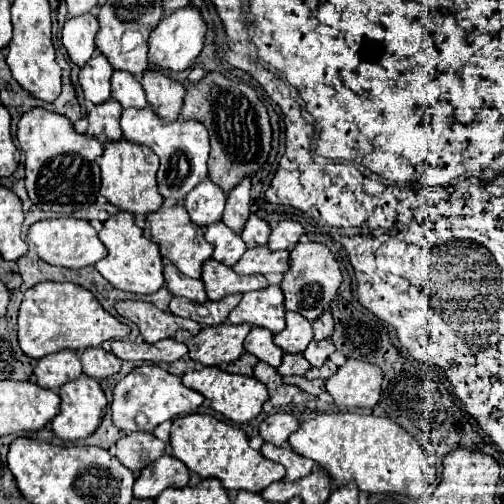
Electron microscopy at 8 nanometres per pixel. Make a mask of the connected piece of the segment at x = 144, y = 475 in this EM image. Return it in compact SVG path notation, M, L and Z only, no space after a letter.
M171 454L161 456L141 472L133 486L135 498L157 498L167 486L185 486L189 482L189 468Z

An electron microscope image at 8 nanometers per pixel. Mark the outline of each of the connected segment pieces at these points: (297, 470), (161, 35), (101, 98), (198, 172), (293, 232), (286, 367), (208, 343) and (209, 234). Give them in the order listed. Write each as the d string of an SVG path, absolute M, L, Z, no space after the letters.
M265 442L265 444L263 444L261 454L263 454L265 458L273 460L273 462L283 464L285 470L287 470L287 476L285 476L287 480L303 478L303 476L307 476L307 474L313 470L313 466L315 466L313 460L303 458L301 454L293 452L293 448L289 448L289 446L285 446L285 448L283 448L283 446L275 446L275 444L271 444L271 442Z
M191 4L175 10L169 16L163 16L157 28L149 36L149 64L163 70L173 70L173 72L189 68L199 56L199 52L203 50L205 34L207 34L207 24L201 18L201 10Z
M95 52L95 56L89 58L89 64L85 64L85 68L81 68L79 72L79 84L83 88L85 98L93 104L105 102L111 96L111 76L113 66L109 64L109 60L105 60L105 56L101 56L101 52Z
M127 108L121 114L123 138L149 146L161 160L157 172L159 192L165 200L179 202L191 188L195 188L203 178L207 178L207 158L209 158L209 134L199 120L177 118L173 122L161 120L153 108Z
M281 220L279 224L273 226L267 246L271 250L291 250L299 242L301 234L303 234L303 226L299 222L295 222L295 220Z
M285 354L281 366L277 368L277 372L279 372L281 376L289 376L289 374L299 374L299 376L303 376L309 368L311 368L311 364L303 358L303 354Z
M217 324L203 328L199 334L179 330L175 340L189 348L189 358L205 366L219 366L243 354L243 340L249 330L251 324Z
M221 220L217 224L209 224L209 228L205 228L205 238L215 248L213 258L225 266L233 266L241 258L241 254L247 250L241 236L237 232L233 232L231 228L227 228Z

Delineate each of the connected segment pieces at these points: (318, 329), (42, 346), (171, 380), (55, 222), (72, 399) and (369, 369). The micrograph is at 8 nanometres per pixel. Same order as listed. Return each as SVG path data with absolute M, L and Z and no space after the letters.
M325 310L313 322L313 332L315 332L315 340L325 340L325 338L331 336L331 332L333 332L333 316L331 316L331 310Z
M39 282L25 292L19 308L19 346L31 358L43 358L63 348L101 346L105 340L119 340L127 334L127 324L105 312L89 290L73 282Z
M141 364L133 368L121 382L117 382L113 390L113 402L111 402L111 412L113 412L113 424L125 432L151 432L157 424L195 412L205 396L199 392L193 392L185 384L181 384L181 376L169 374L167 370L155 366L155 364Z
M77 218L39 220L29 228L29 240L37 246L39 258L53 266L83 268L83 266L93 266L97 260L107 256L107 248L101 244L95 228L87 220L77 220Z
M81 376L59 388L61 410L51 420L51 430L63 440L87 438L97 430L105 416L107 398L99 382Z
M347 358L327 380L325 388L337 406L373 408L381 398L383 372L377 364Z

